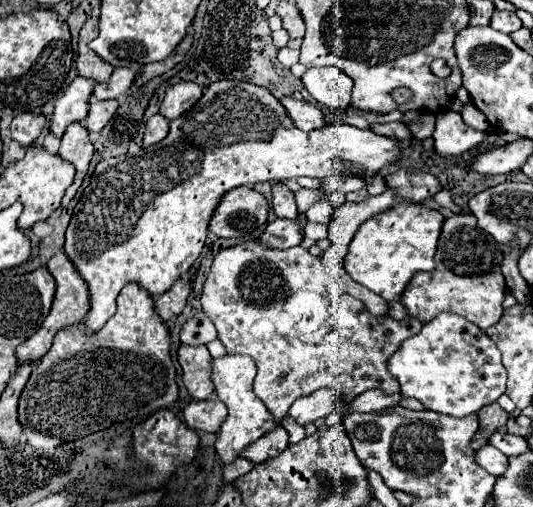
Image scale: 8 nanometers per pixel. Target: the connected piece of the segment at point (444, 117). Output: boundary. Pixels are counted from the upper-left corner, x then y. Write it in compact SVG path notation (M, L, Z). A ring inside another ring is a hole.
M448 110L438 114L432 138L434 138L434 148L442 156L458 156L476 148L482 142L484 132L466 126L460 114Z

